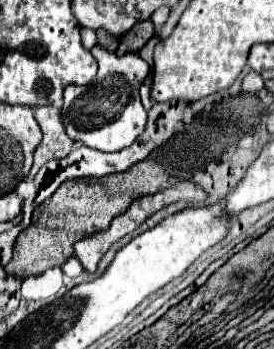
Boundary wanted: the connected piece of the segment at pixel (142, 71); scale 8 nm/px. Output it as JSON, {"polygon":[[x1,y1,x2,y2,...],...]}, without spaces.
{"polygon":[[92,48,98,62,98,74,86,86,66,86,62,122,72,140,100,152,118,152,130,146,146,128,146,110,140,102,138,88,150,74,150,66,138,54,116,56,114,52]]}

